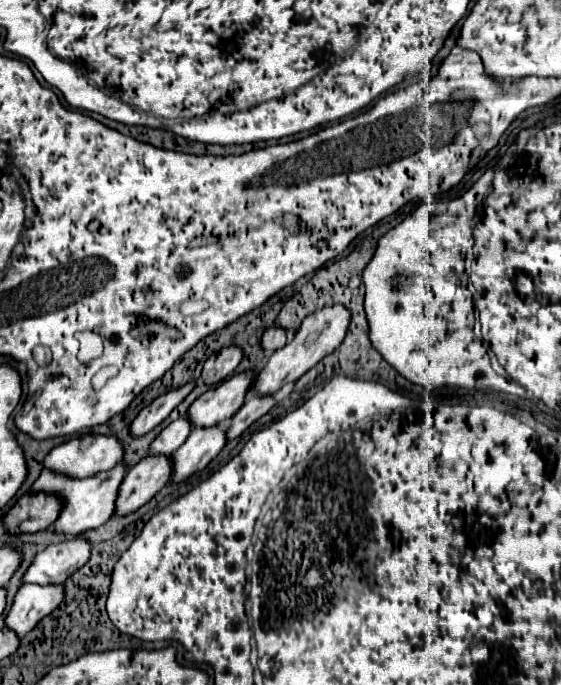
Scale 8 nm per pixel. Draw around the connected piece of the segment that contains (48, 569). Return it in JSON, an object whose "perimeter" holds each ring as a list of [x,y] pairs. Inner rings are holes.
{"perimeter":[[[82,538],[50,544],[38,552],[22,576],[32,584],[62,584],[72,572],[80,570],[90,558],[90,542]]]}

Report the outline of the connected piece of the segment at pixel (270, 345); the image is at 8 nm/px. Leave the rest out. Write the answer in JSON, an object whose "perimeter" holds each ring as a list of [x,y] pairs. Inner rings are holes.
{"perimeter":[[[276,326],[268,328],[264,332],[264,336],[262,336],[262,348],[266,352],[265,359],[268,359],[272,355],[272,352],[276,352],[276,350],[282,348],[284,344],[286,344],[286,332],[280,330],[280,328],[276,328]]]}

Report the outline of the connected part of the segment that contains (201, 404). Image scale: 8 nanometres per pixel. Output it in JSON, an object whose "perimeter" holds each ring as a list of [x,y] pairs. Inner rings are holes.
{"perimeter":[[[246,372],[236,374],[196,398],[186,414],[192,428],[210,428],[228,422],[228,418],[232,418],[232,414],[242,406],[250,384],[252,376]]]}

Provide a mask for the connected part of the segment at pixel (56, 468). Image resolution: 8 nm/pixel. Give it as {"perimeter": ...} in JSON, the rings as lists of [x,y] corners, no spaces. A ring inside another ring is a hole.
{"perimeter":[[[86,434],[50,450],[44,468],[70,478],[88,478],[112,470],[120,462],[120,442],[112,436]]]}

